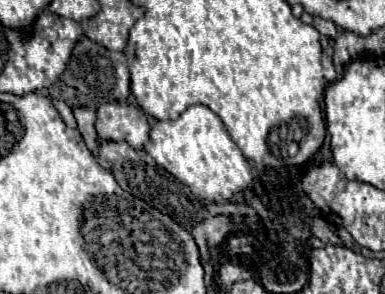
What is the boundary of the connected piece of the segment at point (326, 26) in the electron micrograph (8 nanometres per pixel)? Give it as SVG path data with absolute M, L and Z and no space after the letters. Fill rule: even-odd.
M317 16L317 20L313 22L313 26L315 26L321 34L325 34L327 38L331 38L331 40L335 40L335 38L337 38L337 26L335 26L333 22L323 20L323 18L319 18L319 16Z

